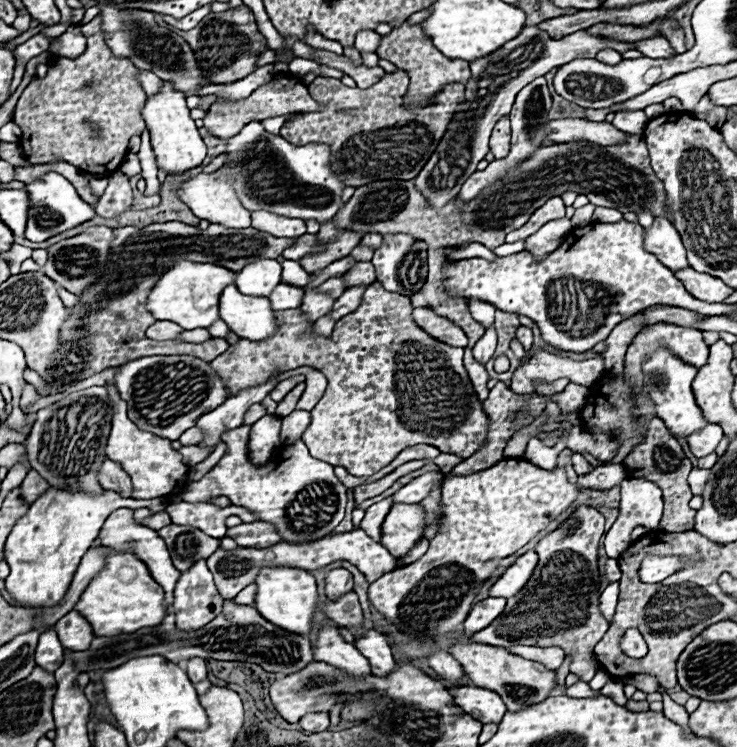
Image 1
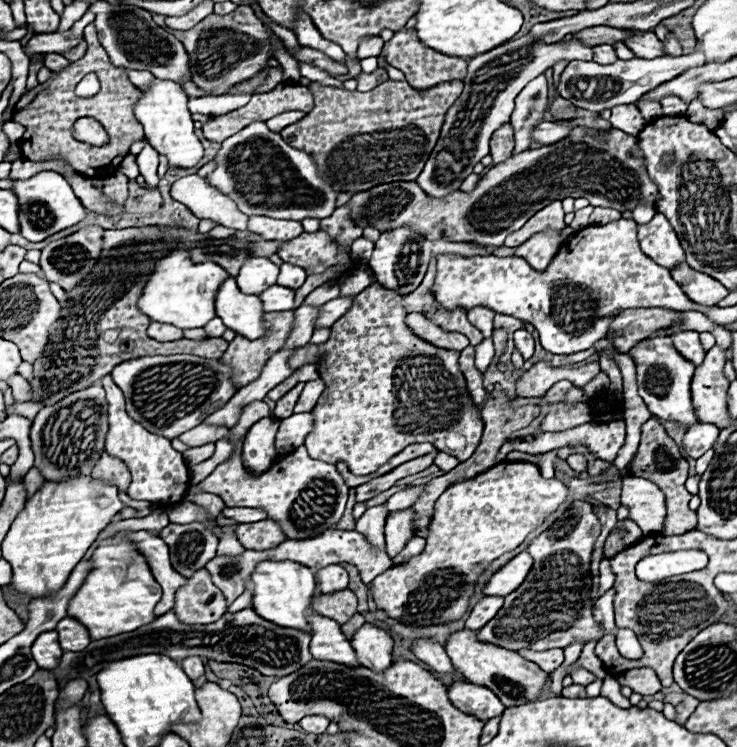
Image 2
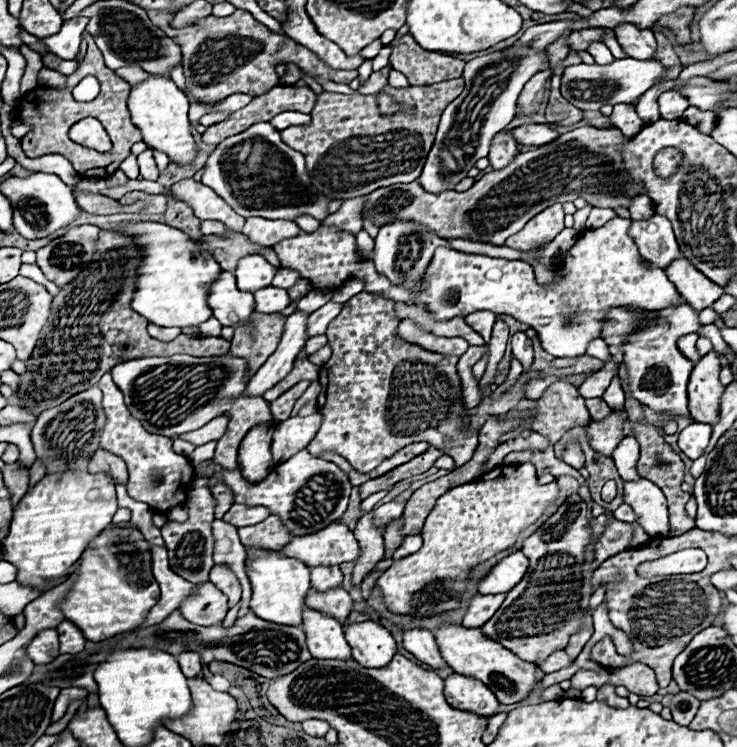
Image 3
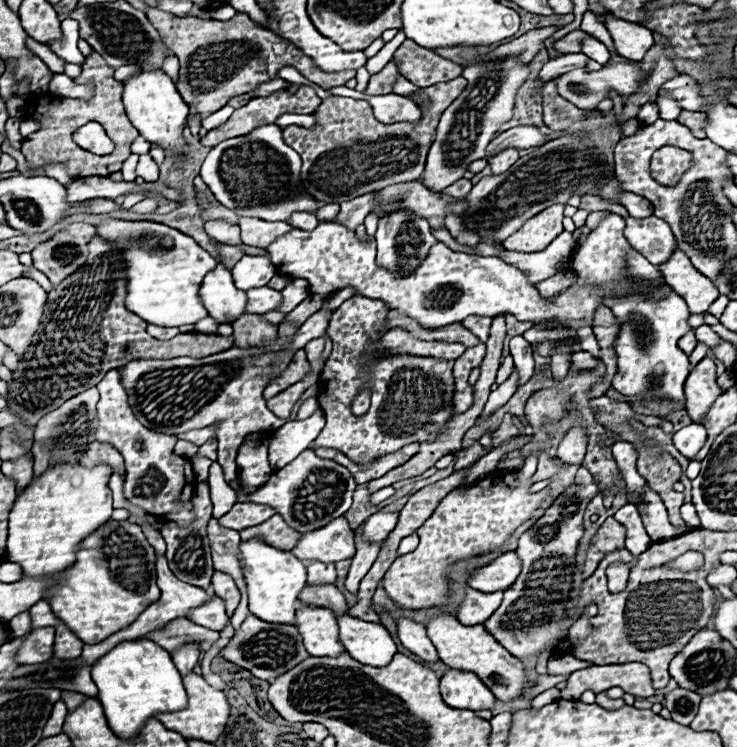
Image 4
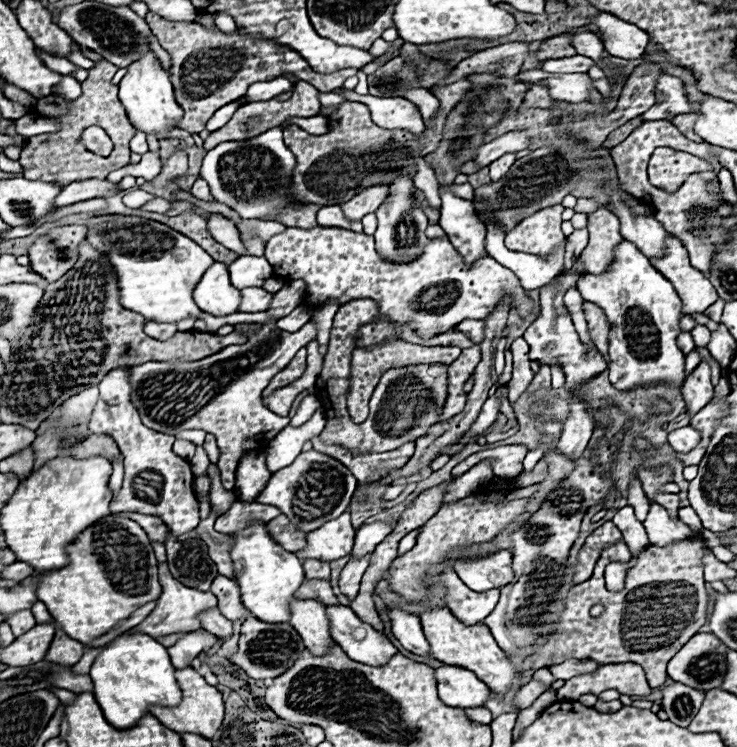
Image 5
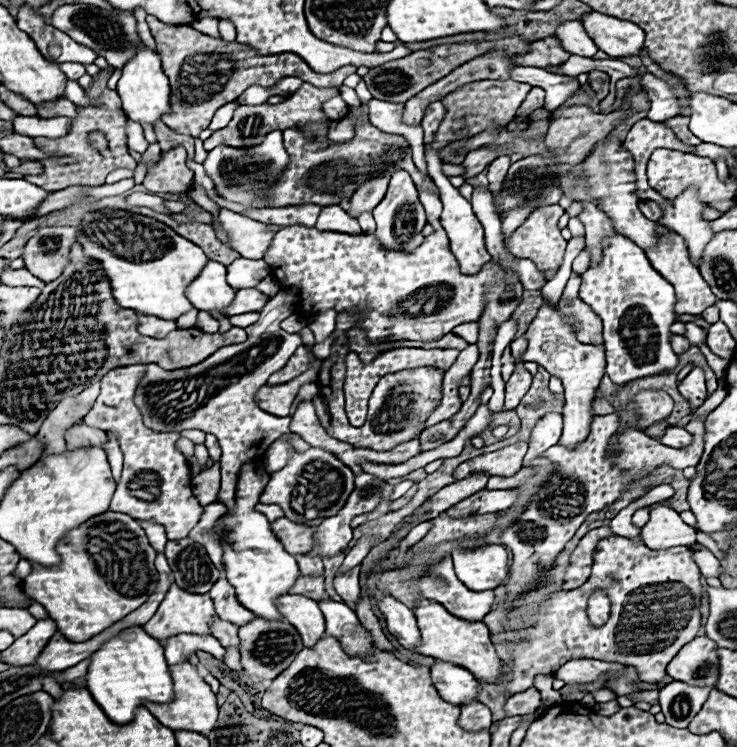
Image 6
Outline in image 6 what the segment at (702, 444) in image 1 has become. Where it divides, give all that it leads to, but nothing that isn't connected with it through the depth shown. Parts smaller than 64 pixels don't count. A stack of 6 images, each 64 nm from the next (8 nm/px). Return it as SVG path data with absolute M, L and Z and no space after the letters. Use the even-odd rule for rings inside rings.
M672 426L672 428L668 428L668 430L664 432L664 436L660 438L660 442L662 442L664 446L674 446L674 448L688 446L690 440L692 440L692 436L690 436L684 428L680 428L680 426Z

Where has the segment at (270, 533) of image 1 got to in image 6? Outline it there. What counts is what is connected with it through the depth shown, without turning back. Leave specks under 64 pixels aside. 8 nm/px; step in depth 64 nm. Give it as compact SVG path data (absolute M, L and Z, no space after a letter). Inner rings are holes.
M280 518L272 522L272 530L278 534L278 540L286 546L286 550L290 550L290 554L308 554L316 546L314 526L302 526L290 522L288 518Z

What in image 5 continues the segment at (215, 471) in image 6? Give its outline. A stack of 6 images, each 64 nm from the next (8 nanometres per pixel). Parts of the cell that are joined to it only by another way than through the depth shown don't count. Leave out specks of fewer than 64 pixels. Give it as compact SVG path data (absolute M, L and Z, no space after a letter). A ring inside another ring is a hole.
M196 476L194 478L194 492L198 494L200 502L210 502L210 476Z

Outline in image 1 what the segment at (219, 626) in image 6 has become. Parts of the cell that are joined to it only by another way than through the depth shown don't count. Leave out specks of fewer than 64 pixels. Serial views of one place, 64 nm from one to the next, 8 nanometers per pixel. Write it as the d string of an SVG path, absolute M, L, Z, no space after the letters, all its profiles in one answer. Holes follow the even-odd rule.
M196 562L192 570L182 572L178 586L174 590L174 604L170 612L176 614L180 630L196 630L212 622L224 606L224 598L212 582L212 574L206 562Z

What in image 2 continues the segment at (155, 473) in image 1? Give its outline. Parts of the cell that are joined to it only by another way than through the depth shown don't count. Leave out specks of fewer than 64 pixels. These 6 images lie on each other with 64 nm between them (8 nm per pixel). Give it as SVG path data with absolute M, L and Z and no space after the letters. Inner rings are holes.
M104 376L100 382L102 382L102 388L106 390L108 420L110 420L110 428L108 428L108 434L106 434L104 448L110 456L116 456L116 458L124 460L128 470L132 472L132 482L128 486L128 496L134 498L134 500L154 502L158 506L170 506L170 504L180 502L184 498L184 494L188 490L188 482L190 482L190 472L188 472L188 466L186 466L182 454L176 452L170 446L168 438L156 436L156 434L144 430L138 422L134 422L126 414L124 396L122 396L120 388L112 382L110 376Z

